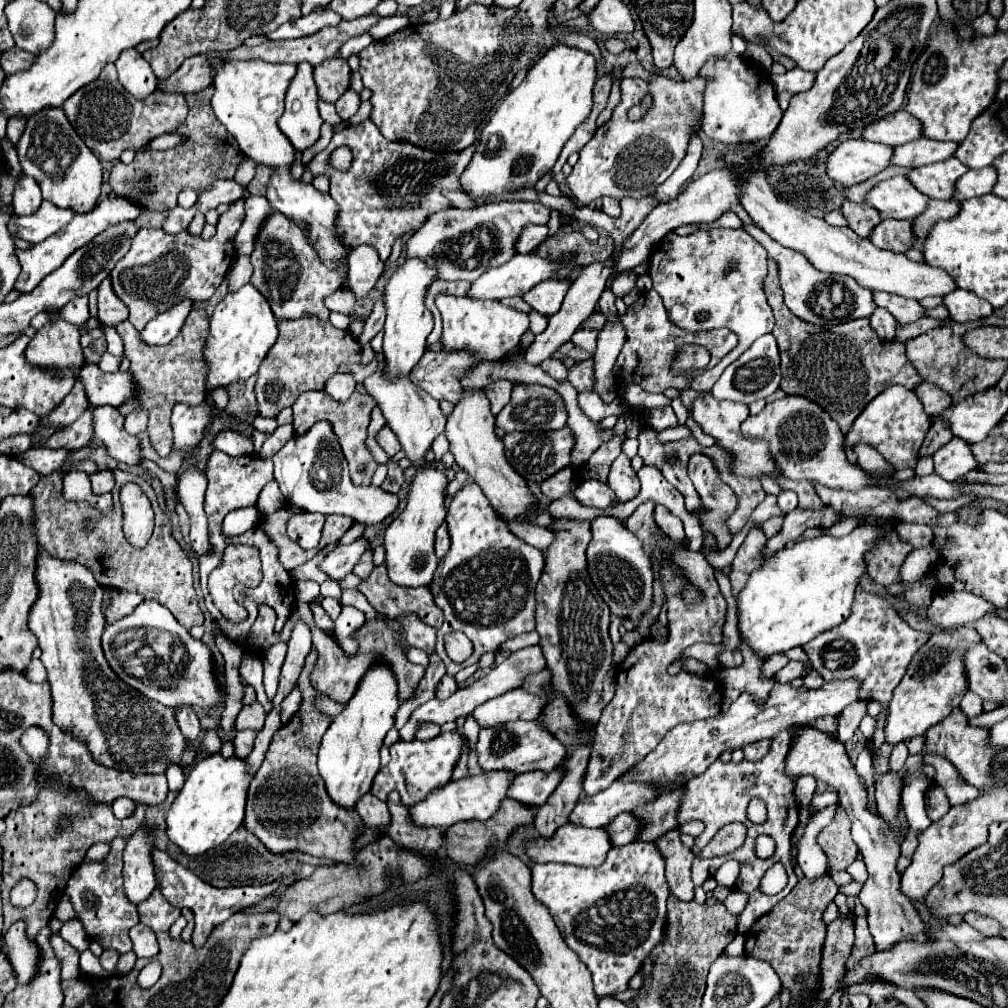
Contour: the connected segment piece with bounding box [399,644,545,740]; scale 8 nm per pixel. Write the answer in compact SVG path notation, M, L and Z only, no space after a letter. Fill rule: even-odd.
M539 644L535 646L527 646L527 648L521 648L517 652L513 652L505 662L501 662L499 666L495 666L485 678L473 682L471 686L465 686L465 688L457 688L455 694L451 694L447 700L429 700L425 704L421 704L409 718L409 722L403 726L403 730L399 730L401 734L401 740L413 740L413 734L417 730L417 726L421 722L435 722L435 724L445 724L445 722L451 722L451 720L457 720L459 716L467 716L471 714L477 706L481 706L483 702L491 700L491 698L497 698L499 694L505 694L517 686L523 684L523 676L529 676L531 672L539 672L539 668L545 668L545 660L543 660L543 652L539 648Z

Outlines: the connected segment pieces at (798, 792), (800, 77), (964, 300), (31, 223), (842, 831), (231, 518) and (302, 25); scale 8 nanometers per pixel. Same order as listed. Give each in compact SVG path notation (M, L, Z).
M804 776L796 781L794 793L798 805L806 807L810 803L815 793L816 786L816 780L812 776Z
M793 68L787 70L783 76L775 76L771 74L771 86L775 88L775 92L805 92L807 88L811 88L815 82L815 72L805 72L801 68Z
M961 288L947 294L943 304L949 308L949 314L955 322L967 322L967 320L973 322L973 320L985 318L993 312L991 304L987 304L977 294L969 292L969 290L961 290Z
M45 200L33 216L27 216L27 218L21 216L17 220L17 232L13 236L19 236L31 244L37 244L47 236L59 232L63 226L67 226L73 216L75 212L71 208L59 208Z
M843 806L837 808L835 820L819 832L817 844L827 856L829 870L845 870L857 858L859 848L851 838L851 820Z
M239 508L225 516L223 534L227 534L229 538L241 536L247 530L251 530L255 524L257 524L257 510L255 508Z
M327 8L325 12L319 12L319 14L301 16L301 18L293 24L293 30L291 30L291 24L289 24L289 30L287 30L287 26L285 26L285 28L277 28L275 32L269 32L267 38L271 38L271 40L279 40L279 38L311 36L311 34L319 32L321 28L325 28L325 26L333 26L333 24L339 24L339 22L341 22L341 16Z

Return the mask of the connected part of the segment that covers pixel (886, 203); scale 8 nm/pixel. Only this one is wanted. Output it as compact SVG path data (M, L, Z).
M893 176L889 180L879 182L869 194L867 202L881 212L883 218L897 220L915 220L915 216L923 214L929 200L919 192L907 176Z

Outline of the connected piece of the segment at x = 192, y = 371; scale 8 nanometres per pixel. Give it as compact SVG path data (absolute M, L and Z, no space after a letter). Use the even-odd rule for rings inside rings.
M193 308L193 312L187 316L181 334L163 348L151 348L143 346L139 340L139 332L135 326L125 320L123 324L115 326L117 334L121 336L125 344L125 356L131 360L131 374L135 376L135 382L139 384L139 394L135 402L123 404L119 410L123 416L133 412L135 408L147 408L149 410L149 438L153 448L159 452L159 456L167 456L173 448L173 431L171 427L171 412L177 402L185 404L201 404L207 396L207 362L203 360L207 332L209 332L209 316L203 308Z

